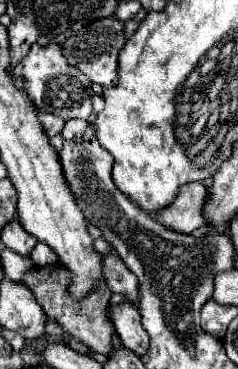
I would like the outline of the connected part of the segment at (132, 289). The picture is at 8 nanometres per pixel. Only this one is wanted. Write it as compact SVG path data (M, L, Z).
M103 256L103 274L111 292L123 294L125 300L131 300L131 304L139 306L139 280L123 264L123 260L113 256Z

